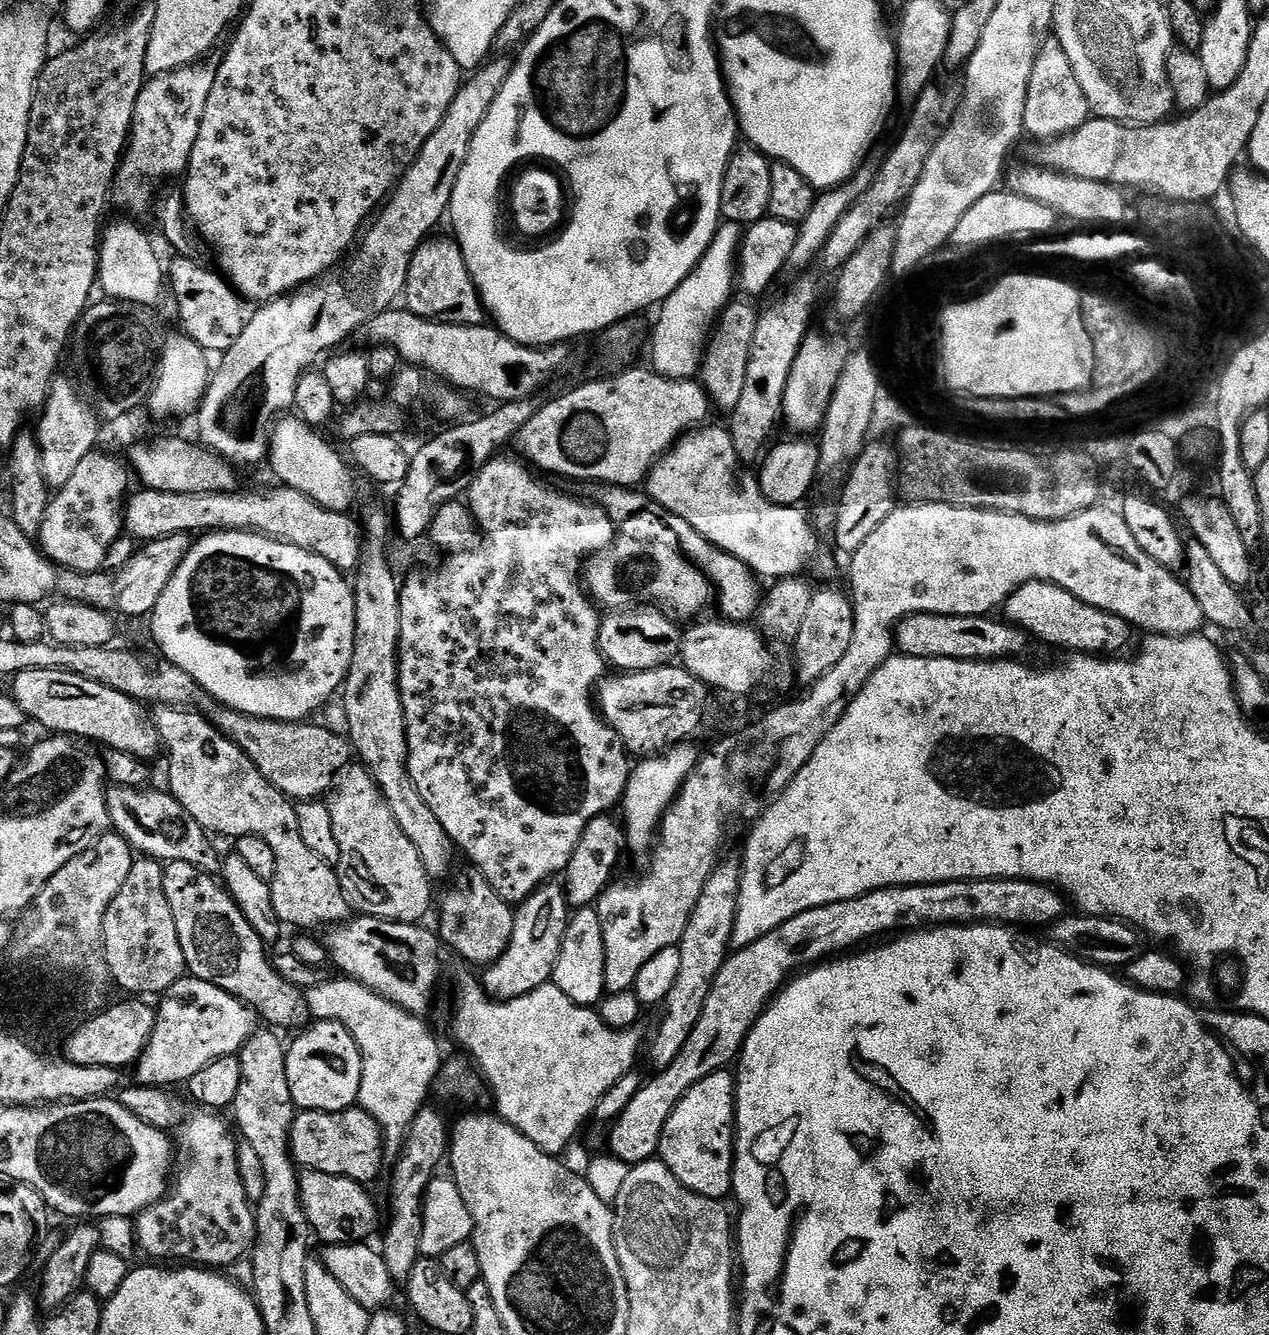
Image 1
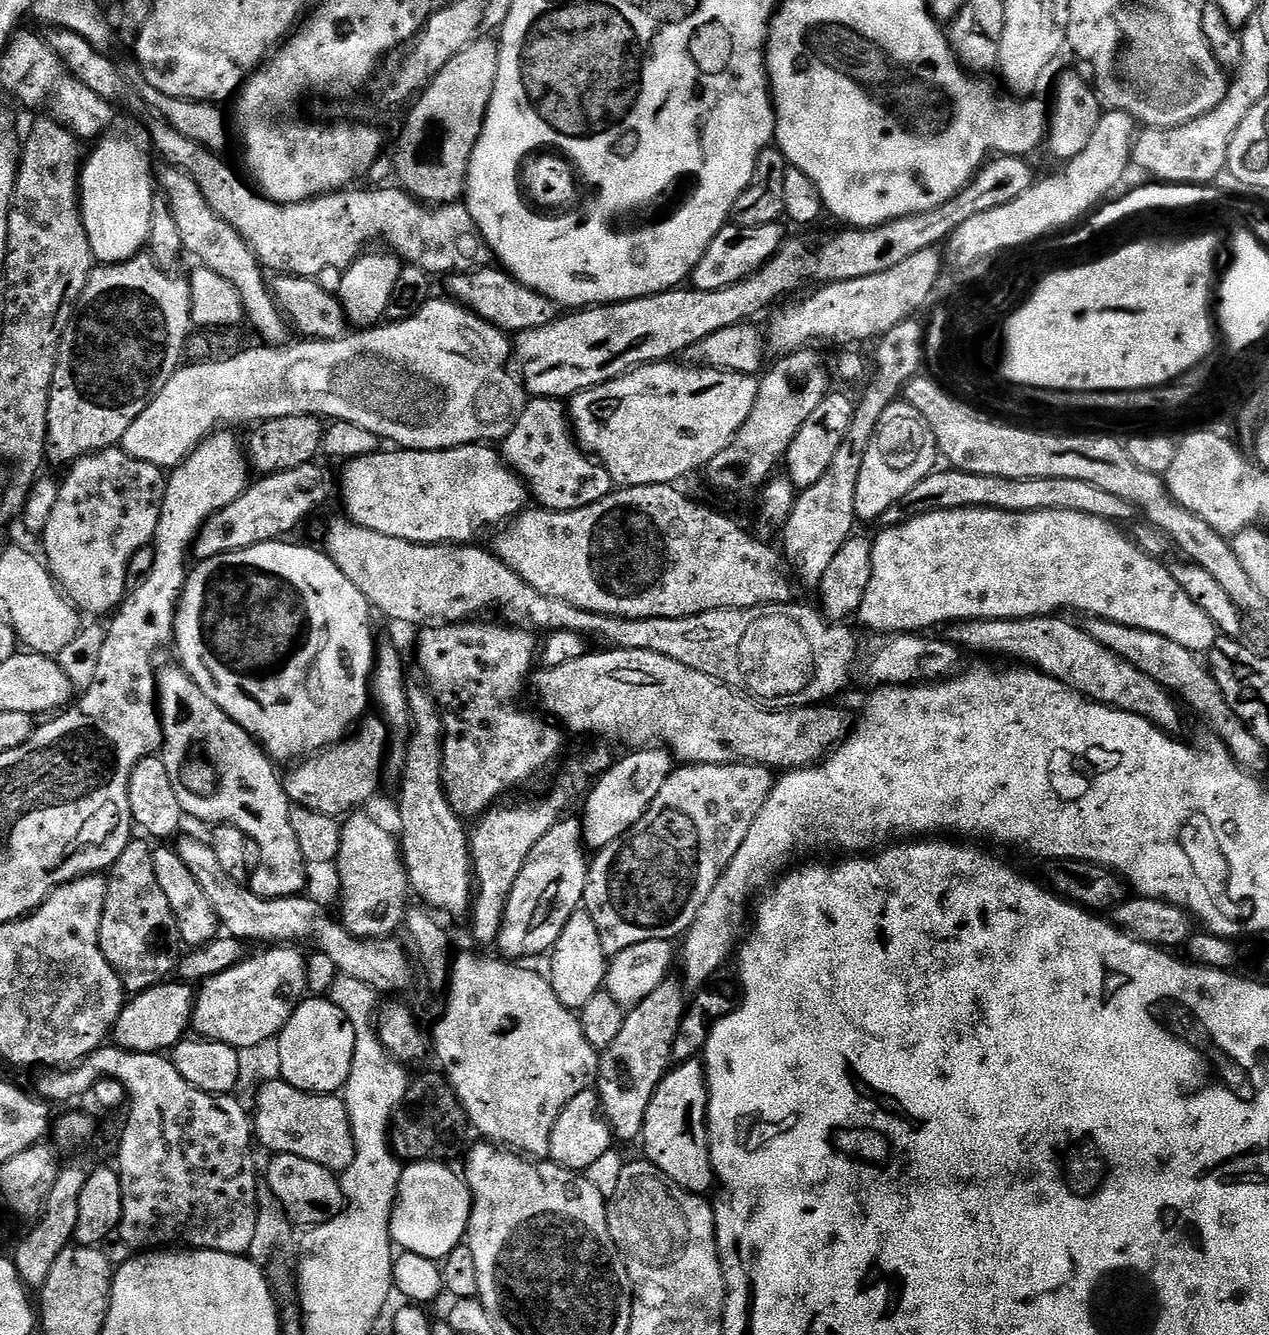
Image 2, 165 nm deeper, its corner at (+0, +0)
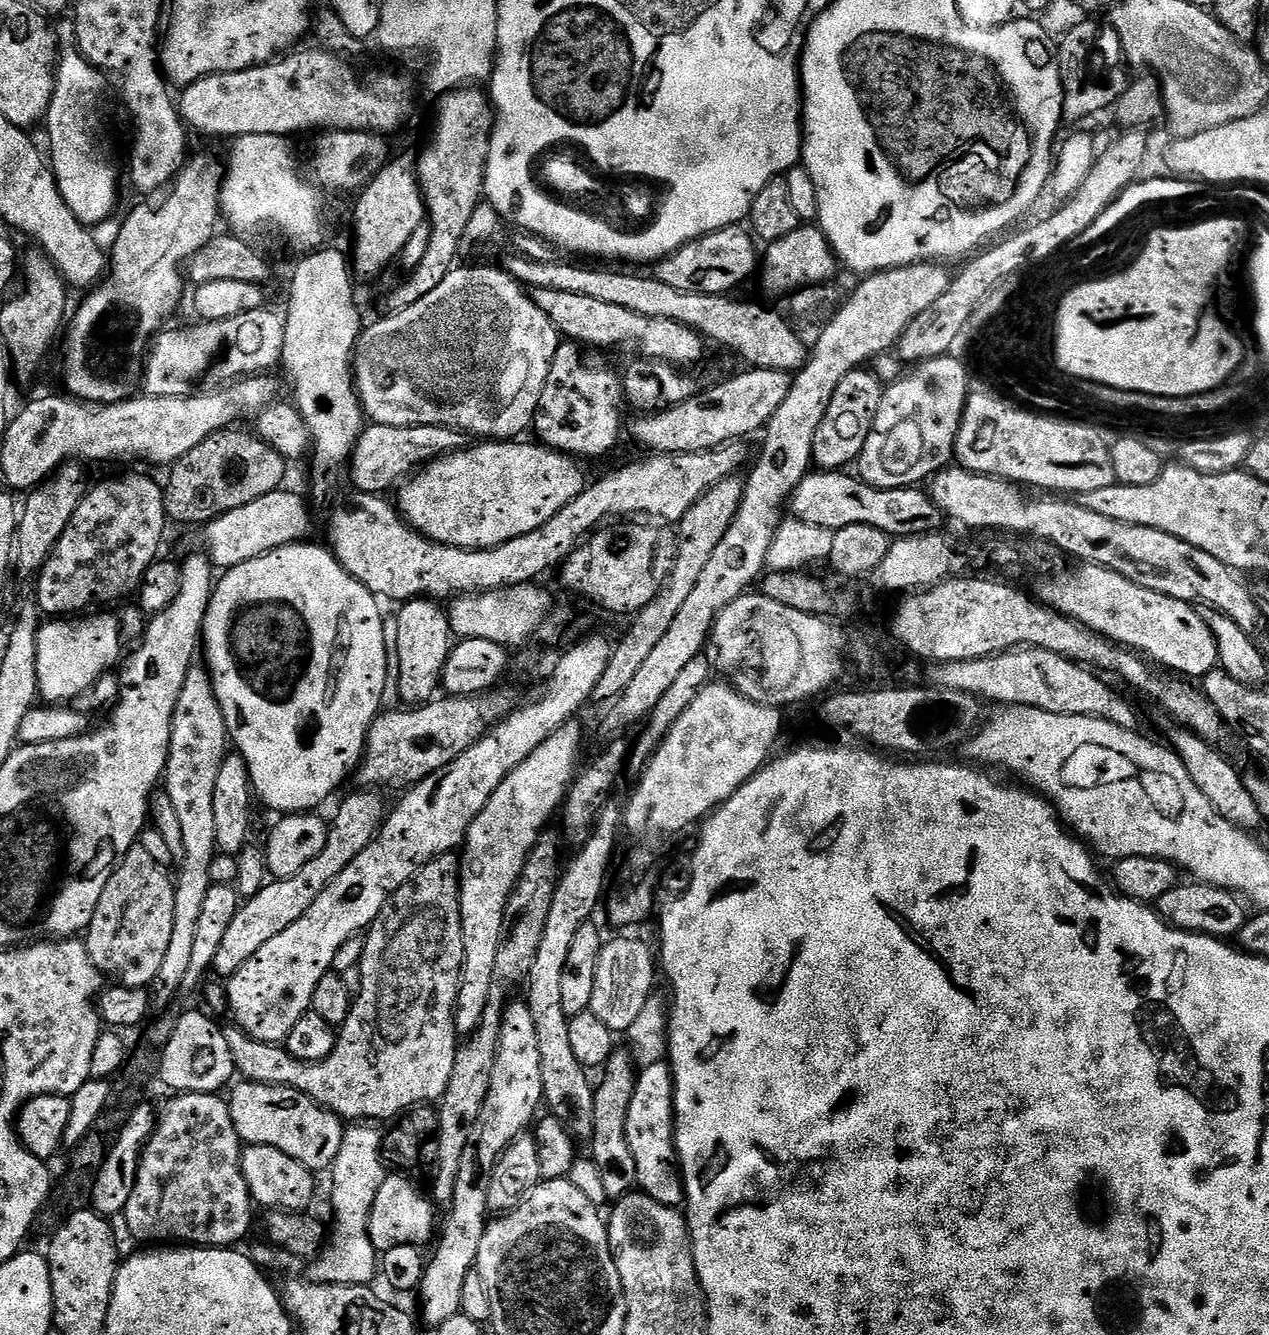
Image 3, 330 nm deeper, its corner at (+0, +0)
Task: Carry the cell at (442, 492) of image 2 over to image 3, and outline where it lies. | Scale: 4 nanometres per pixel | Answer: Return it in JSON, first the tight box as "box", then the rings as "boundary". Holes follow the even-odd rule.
{"box":[398,442,586,548],"boundary":[[[480,442],[477,448],[467,447],[421,468],[399,489],[398,511],[408,527],[435,544],[455,548],[493,548],[502,546],[502,542],[510,542],[510,538],[530,534],[530,530],[538,530],[538,526],[550,522],[562,506],[582,494],[586,486],[584,472],[573,457],[553,452],[536,442],[520,443],[524,442]]]}

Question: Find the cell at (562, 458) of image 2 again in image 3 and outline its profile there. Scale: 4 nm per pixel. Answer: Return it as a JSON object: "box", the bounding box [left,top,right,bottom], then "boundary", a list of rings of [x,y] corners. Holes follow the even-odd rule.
{"box":[532,342,624,460],"boundary":[[[562,342],[552,359],[546,386],[538,398],[538,410],[532,417],[535,439],[543,447],[566,456],[589,456],[596,460],[604,456],[620,440],[620,408],[624,404],[624,385],[603,360],[603,355],[587,356],[587,351],[575,342]]]}

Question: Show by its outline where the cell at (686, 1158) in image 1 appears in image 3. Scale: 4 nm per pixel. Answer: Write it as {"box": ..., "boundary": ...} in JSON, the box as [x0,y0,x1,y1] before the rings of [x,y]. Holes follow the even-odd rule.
{"box":[626,1062,684,1206],"boundary":[[[661,1062],[640,1068],[634,1098],[630,1098],[630,1108],[626,1110],[626,1142],[630,1144],[630,1154],[634,1156],[639,1191],[655,1203],[669,1206],[678,1206],[684,1201],[684,1186],[678,1171],[674,1143],[675,1114],[671,1067]]]}

